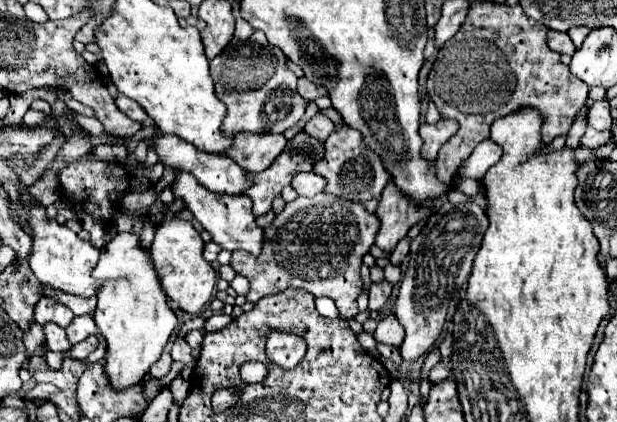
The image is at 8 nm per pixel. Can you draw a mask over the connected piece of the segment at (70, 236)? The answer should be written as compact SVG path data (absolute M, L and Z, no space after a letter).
M33 206L29 214L29 224L33 228L33 252L29 258L29 266L33 274L43 284L55 290L77 296L95 296L99 292L99 284L95 284L91 270L93 270L93 262L99 260L100 250L93 248L87 240L77 238L77 234L67 226L59 226L55 220L47 220L45 208L41 206Z

